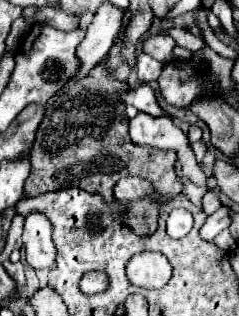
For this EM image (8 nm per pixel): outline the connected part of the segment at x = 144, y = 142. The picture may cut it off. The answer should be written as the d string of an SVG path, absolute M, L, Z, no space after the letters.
M139 112L129 120L129 136L139 146L153 146L161 150L177 150L183 164L183 180L193 184L205 184L205 174L197 166L195 156L187 144L187 136L167 116L149 116Z

